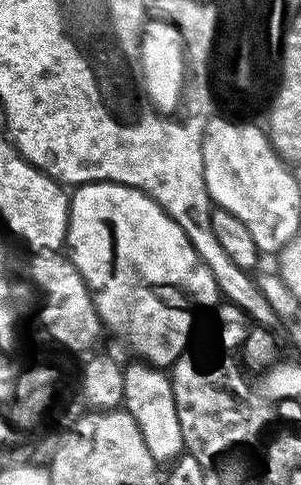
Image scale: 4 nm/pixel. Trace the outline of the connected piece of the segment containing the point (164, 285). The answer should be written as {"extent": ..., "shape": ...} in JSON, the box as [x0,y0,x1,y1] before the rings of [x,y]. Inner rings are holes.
{"extent":[68,183,223,364],"shape":[[[82,183],[74,191],[77,192],[72,192],[69,200],[68,258],[73,260],[75,269],[79,269],[83,281],[88,285],[89,292],[93,295],[97,316],[101,319],[102,324],[108,330],[110,327],[131,350],[137,351],[136,358],[138,360],[149,364],[153,359],[153,319],[157,319],[157,315],[165,315],[165,307],[207,307],[212,312],[223,299],[219,285],[215,285],[215,277],[211,277],[211,269],[201,260],[199,253],[191,245],[187,233],[183,233],[183,229],[179,229],[175,220],[167,212],[162,211],[159,204],[151,201],[151,197],[147,197],[139,189],[118,183]]]}

